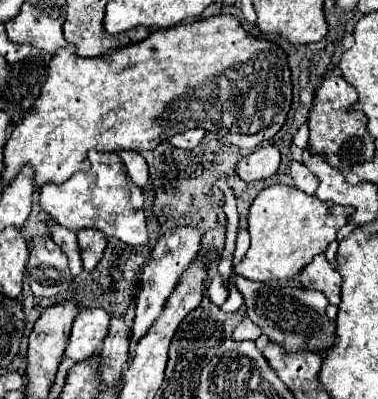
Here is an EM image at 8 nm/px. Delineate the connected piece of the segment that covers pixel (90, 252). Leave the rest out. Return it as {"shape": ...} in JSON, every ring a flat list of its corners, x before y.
{"shape":[[78,230,76,236,82,254,82,266,86,272,92,272,106,248,106,236,100,230]]}

